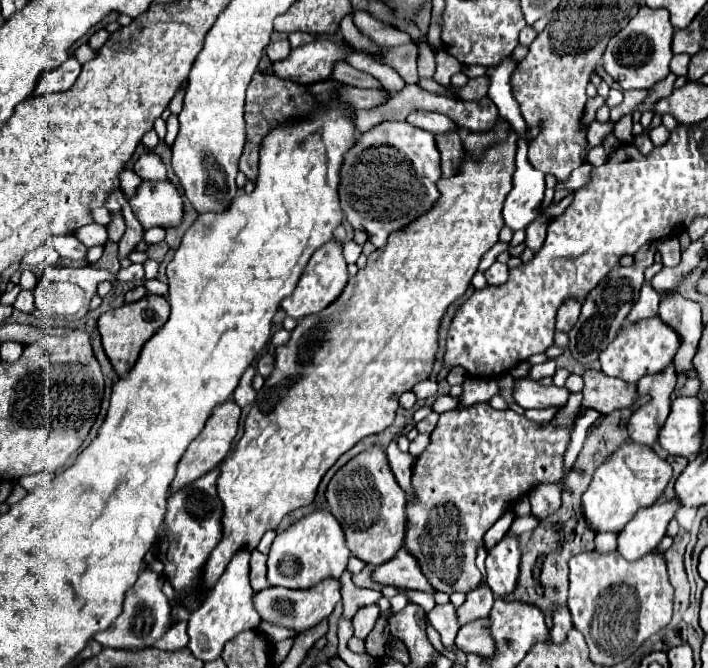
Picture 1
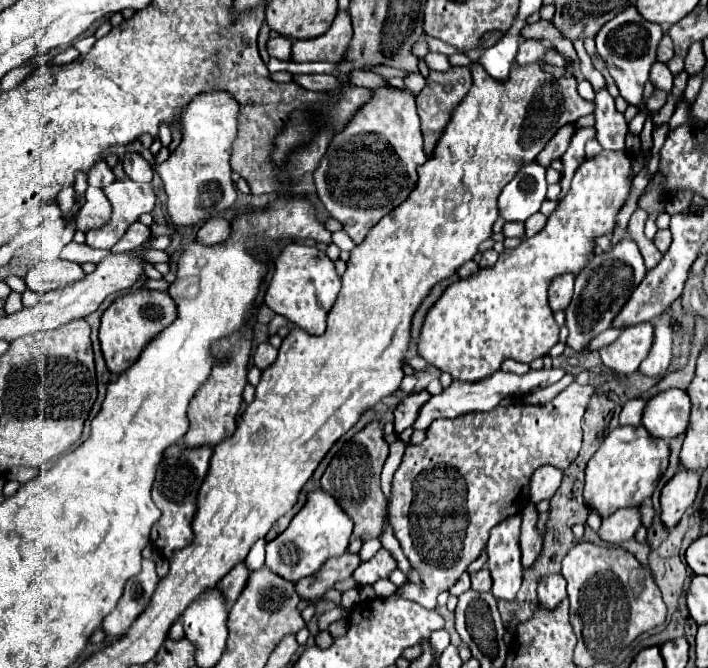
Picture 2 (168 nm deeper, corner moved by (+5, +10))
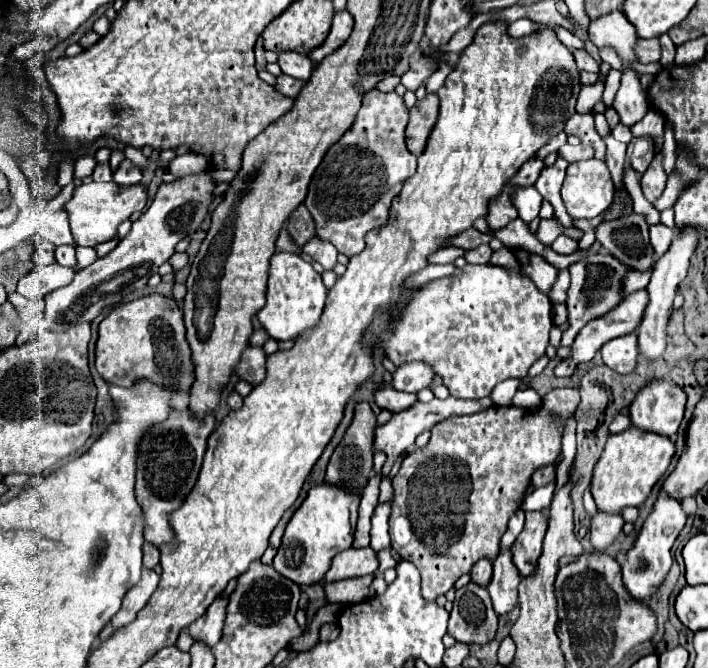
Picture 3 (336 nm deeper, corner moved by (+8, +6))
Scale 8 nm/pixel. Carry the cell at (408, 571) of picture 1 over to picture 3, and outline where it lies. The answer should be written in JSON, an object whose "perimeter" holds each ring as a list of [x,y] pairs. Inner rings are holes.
{"perimeter":[[[361,576],[351,580],[337,580],[331,584],[325,584],[325,598],[327,602],[343,602],[343,604],[357,604],[367,598],[367,588],[371,584],[373,576]]]}

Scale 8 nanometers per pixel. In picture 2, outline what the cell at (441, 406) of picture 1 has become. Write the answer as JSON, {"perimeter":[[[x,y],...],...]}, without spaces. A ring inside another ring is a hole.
{"perimeter":[[[422,390],[422,392],[410,394],[408,398],[404,398],[404,400],[398,404],[398,408],[394,410],[394,418],[396,418],[396,420],[394,420],[394,430],[396,430],[396,434],[400,434],[404,428],[408,428],[408,426],[414,424],[414,420],[418,418],[420,408],[422,408],[428,400],[430,400],[430,392]]]}

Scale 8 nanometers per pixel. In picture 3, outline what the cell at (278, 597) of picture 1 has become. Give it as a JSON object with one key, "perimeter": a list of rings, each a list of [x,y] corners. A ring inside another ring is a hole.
{"perimeter":[[[367,546],[367,548],[349,548],[345,552],[339,552],[333,558],[333,564],[329,572],[325,574],[325,582],[335,582],[335,580],[345,580],[345,578],[357,578],[357,576],[367,576],[375,574],[379,568],[377,552]]]}

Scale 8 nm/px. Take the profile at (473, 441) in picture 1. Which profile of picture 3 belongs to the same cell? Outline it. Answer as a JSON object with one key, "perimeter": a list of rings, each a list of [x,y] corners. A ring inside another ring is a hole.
{"perimeter":[[[555,388],[545,396],[545,404],[539,412],[529,412],[515,406],[491,406],[477,414],[451,416],[435,424],[427,446],[417,448],[403,460],[393,480],[395,494],[389,516],[389,534],[391,546],[399,552],[399,556],[413,562],[421,572],[421,592],[425,600],[435,600],[437,596],[451,590],[463,574],[471,572],[479,558],[495,560],[495,556],[499,556],[499,540],[507,530],[511,514],[515,514],[523,504],[531,474],[537,468],[555,462],[567,416],[575,414],[577,406],[579,390]],[[553,414],[561,418],[561,424],[551,420]]]}

